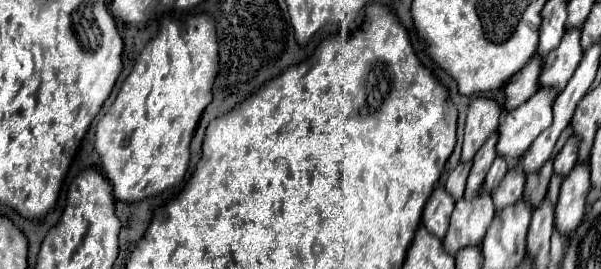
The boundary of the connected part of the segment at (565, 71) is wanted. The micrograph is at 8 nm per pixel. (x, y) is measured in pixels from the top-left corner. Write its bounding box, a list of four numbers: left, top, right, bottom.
[539,29,583,91]

